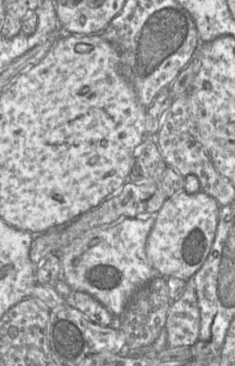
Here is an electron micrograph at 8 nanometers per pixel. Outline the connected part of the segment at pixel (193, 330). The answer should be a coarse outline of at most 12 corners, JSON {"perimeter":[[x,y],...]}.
{"perimeter":[[193,279],[171,302],[167,347],[198,341],[200,310]]}

